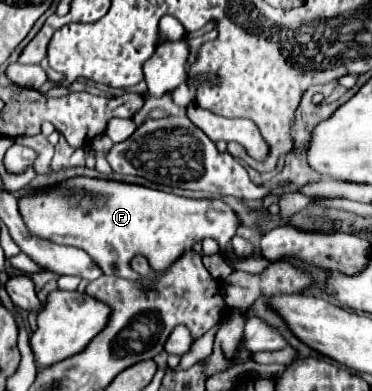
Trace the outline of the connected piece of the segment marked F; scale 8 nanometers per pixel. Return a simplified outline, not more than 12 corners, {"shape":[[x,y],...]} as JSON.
{"shape":[[75,177],[19,201],[105,275],[163,271],[239,227],[223,201]]}

